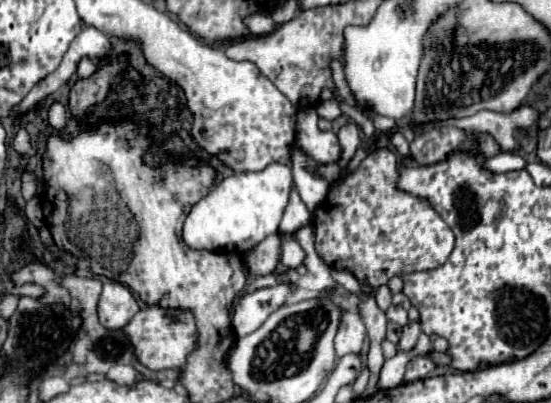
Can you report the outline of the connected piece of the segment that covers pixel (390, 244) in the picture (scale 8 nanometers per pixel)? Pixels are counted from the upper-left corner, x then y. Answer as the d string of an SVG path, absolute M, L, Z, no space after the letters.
M389 149L373 151L359 169L337 181L323 205L315 211L315 249L319 257L335 267L367 279L375 289L393 275L441 267L453 247L455 235L433 207L395 187L397 155Z

